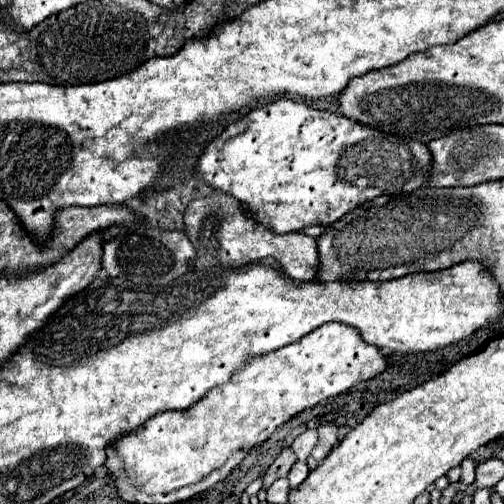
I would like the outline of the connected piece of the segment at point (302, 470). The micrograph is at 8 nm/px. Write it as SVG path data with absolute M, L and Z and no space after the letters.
M296 461L290 469L290 475L288 475L288 481L290 481L290 489L296 489L304 479L308 477L308 465L302 463L302 461Z

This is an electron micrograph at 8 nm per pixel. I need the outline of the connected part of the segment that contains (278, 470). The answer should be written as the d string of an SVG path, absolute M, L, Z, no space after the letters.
M284 449L264 473L264 489L268 489L276 479L286 477L286 475L288 475L288 449Z

